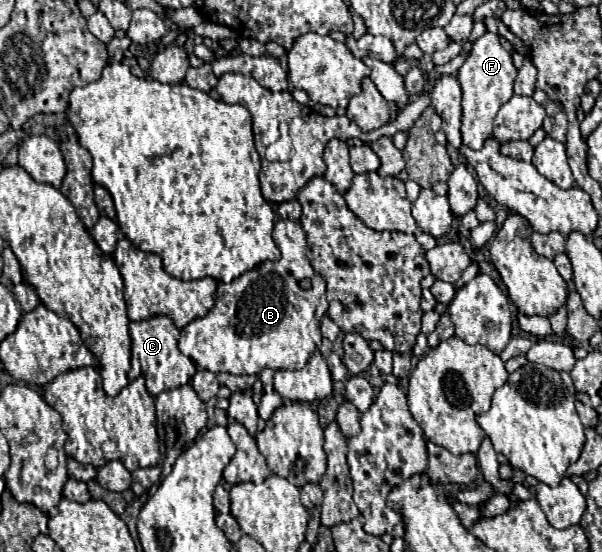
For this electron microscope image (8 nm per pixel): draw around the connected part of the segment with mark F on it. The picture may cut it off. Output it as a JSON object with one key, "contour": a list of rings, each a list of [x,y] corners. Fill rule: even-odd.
{"contour":[[[486,30],[484,36],[474,42],[466,62],[458,70],[458,80],[462,86],[462,140],[470,148],[482,148],[484,140],[492,136],[492,124],[500,106],[514,94],[512,84],[516,72],[512,54],[500,44],[498,34]]]}

